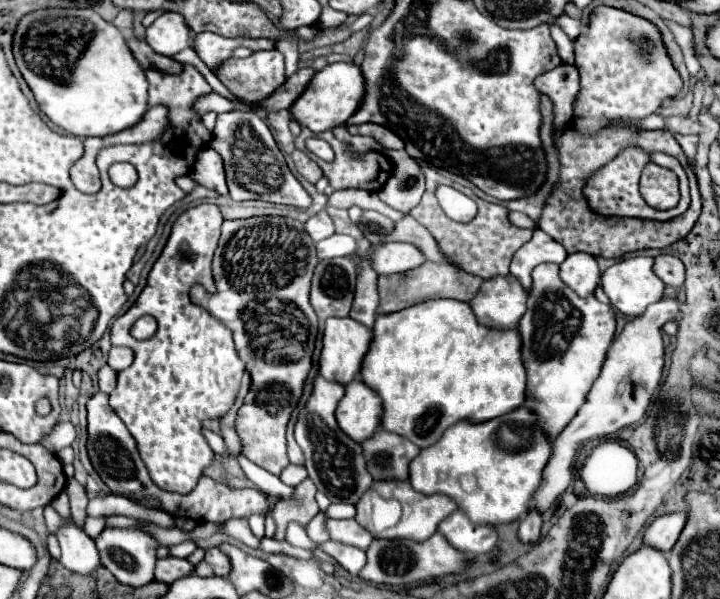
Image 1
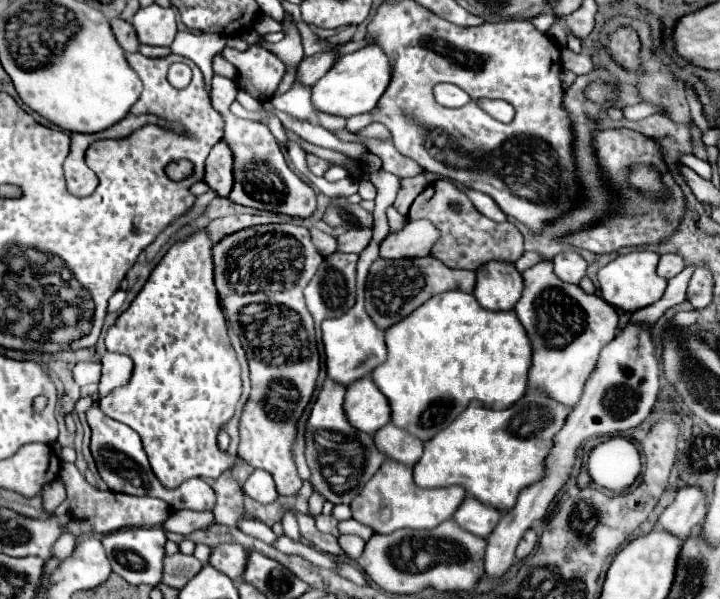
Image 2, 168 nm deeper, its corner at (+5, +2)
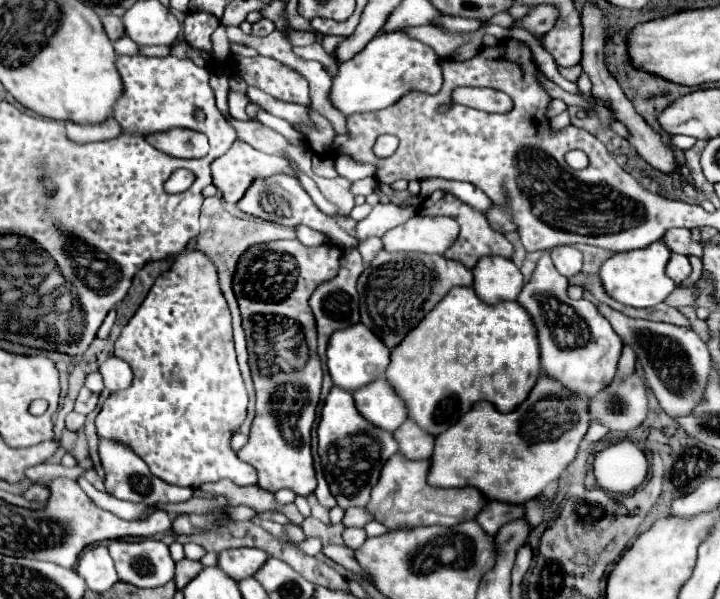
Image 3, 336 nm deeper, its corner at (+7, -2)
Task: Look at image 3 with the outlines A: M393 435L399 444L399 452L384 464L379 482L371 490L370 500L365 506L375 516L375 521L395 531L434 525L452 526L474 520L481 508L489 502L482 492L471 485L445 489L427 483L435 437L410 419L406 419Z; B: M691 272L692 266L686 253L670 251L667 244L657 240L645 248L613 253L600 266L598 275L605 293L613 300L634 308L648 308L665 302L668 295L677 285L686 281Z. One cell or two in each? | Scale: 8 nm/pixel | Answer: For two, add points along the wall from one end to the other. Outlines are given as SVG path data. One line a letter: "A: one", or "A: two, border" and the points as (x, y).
A: two, border (399, 451), (410, 459), (430, 459)
B: two, border (673, 252), (665, 265), (665, 273), (677, 284)

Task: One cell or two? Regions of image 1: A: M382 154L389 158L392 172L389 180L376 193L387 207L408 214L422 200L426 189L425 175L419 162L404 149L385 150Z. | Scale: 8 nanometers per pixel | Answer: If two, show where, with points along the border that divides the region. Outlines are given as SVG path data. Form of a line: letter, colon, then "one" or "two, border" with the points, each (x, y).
A: one

